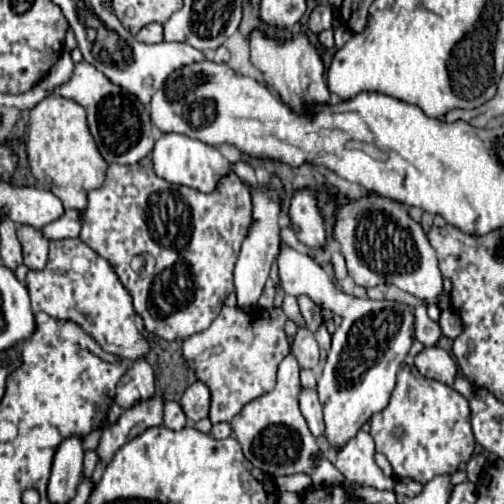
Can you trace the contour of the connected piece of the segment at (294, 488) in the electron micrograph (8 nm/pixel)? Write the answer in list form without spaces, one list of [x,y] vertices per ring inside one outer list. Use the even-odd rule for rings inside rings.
[[[301,473],[290,476],[281,476],[275,479],[279,493],[286,491],[303,493],[312,486],[312,479],[309,475]]]

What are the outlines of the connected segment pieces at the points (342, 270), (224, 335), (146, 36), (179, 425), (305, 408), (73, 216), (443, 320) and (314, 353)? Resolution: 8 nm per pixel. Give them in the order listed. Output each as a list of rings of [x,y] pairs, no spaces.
[[[334,252],[330,260],[332,260],[332,264],[334,264],[334,276],[336,276],[338,280],[344,280],[344,278],[348,276],[348,272],[346,272],[346,262],[344,262],[342,252]]]
[[[224,306],[208,330],[184,340],[184,360],[196,372],[198,380],[210,386],[212,392],[212,424],[230,422],[248,402],[256,400],[276,386],[278,364],[290,354],[284,322],[286,314],[282,312],[282,308],[270,308],[266,310],[266,314],[250,316],[238,308]]]
[[[162,24],[144,26],[144,28],[136,34],[136,38],[138,38],[140,42],[146,42],[146,44],[158,44],[158,42],[164,40],[164,28],[162,28]]]
[[[166,402],[166,414],[164,414],[164,426],[170,430],[182,430],[188,424],[186,414],[178,402]]]
[[[302,388],[302,392],[300,392],[300,410],[302,410],[312,434],[316,438],[320,438],[324,422],[322,422],[322,406],[318,402],[318,394],[316,394],[314,388]]]
[[[66,210],[58,220],[44,226],[42,232],[50,240],[62,240],[62,238],[78,238],[80,228],[82,228],[82,212]]]
[[[450,308],[448,310],[442,310],[438,324],[442,328],[442,334],[446,338],[450,338],[450,340],[454,340],[462,332],[462,322],[460,322],[458,314],[454,310],[450,310]]]
[[[298,328],[292,340],[292,354],[296,356],[300,368],[314,368],[318,364],[318,342],[308,328]]]

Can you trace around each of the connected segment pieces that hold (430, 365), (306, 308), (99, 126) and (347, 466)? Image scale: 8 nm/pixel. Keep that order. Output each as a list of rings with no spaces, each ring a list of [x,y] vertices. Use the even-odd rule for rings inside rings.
[[[440,346],[424,348],[420,354],[414,356],[414,366],[418,372],[430,380],[444,382],[452,386],[454,376],[456,376],[456,362],[454,358]]]
[[[298,296],[298,306],[300,306],[300,312],[306,320],[306,326],[310,326],[310,330],[318,330],[320,324],[324,324],[324,318],[320,314],[320,308],[306,296]]]
[[[78,62],[74,66],[74,72],[68,82],[58,86],[54,90],[56,94],[78,102],[88,112],[88,126],[96,140],[96,146],[102,154],[102,158],[112,164],[134,164],[142,158],[146,158],[154,148],[154,136],[152,136],[152,124],[150,116],[144,108],[144,104],[130,92],[122,90],[120,86],[112,84],[100,70],[96,70],[88,62]]]
[[[358,432],[336,456],[334,466],[344,474],[352,488],[372,486],[376,490],[392,490],[394,480],[386,478],[374,460],[374,440],[368,432]]]

